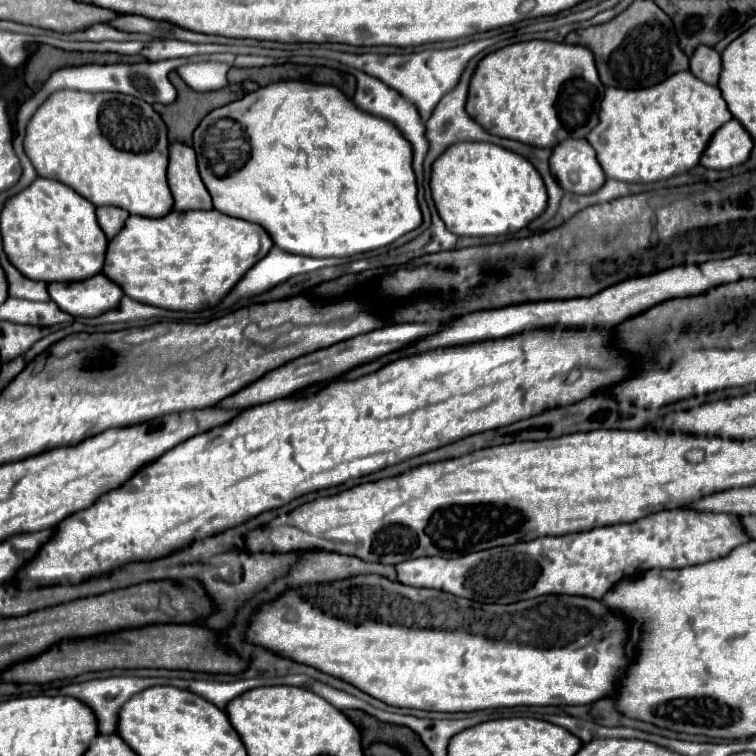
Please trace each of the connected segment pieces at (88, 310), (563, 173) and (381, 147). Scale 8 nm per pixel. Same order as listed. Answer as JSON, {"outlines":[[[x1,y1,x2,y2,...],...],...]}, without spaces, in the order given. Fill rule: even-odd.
{"outlines":[[[103,273,93,275,91,279,75,283,49,283,47,293,51,301,59,303,63,311,77,317,95,317,103,311,109,311,119,303,123,291,117,283,111,283]],[[567,139,557,143,549,157,551,175,565,191,595,191,603,185,605,173,599,167,595,149,585,139]],[[279,81,267,87,261,87,229,105,213,109,195,129,193,149,197,153,199,175,213,199,213,207,217,211,223,211,225,215,247,219,251,223,259,223,271,235,273,245,279,247,281,251,291,251,295,255,307,255,307,257,347,257,347,255,385,247,393,243,395,239,399,239,401,235,417,229,423,219,419,211,419,203,417,203,415,173,411,167,411,161,413,161,411,143,407,143,403,133,393,123,379,119,375,115,369,115,365,111,359,111,353,105,353,101,347,99,333,85,317,85,309,81]]]}

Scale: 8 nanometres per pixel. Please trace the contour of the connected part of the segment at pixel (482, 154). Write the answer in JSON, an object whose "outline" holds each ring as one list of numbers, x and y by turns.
{"outline":[[455,143,431,167,431,197,455,235,485,237,513,233,547,207,547,191,537,169,521,155,491,143]]}

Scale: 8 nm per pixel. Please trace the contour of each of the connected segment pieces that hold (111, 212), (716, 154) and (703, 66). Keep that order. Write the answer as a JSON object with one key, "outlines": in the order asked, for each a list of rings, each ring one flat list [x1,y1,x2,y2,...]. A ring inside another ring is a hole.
{"outlines":[[[97,207,95,215,97,215,97,223,107,239,113,239,123,229,125,219,129,217,129,213,121,207]],[[731,119,711,137,707,149,701,155,701,165,707,169,731,169,745,163,751,149,751,135,743,131,743,125,737,119]],[[697,47,691,57,691,73,709,85,717,85,721,73,721,55,713,47]]]}

